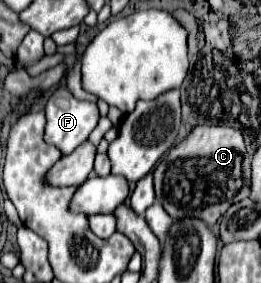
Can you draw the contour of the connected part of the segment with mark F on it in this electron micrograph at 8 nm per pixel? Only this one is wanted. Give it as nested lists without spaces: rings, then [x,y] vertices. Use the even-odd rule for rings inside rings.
[[[66,86],[52,92],[46,102],[46,132],[48,144],[70,154],[76,146],[88,140],[100,120],[98,106],[88,100],[76,100]]]

